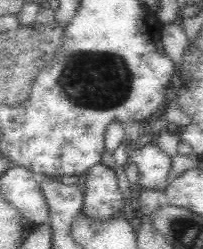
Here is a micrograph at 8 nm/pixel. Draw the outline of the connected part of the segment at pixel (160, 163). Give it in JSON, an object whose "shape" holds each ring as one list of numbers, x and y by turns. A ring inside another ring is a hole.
{"shape":[[147,144,129,153,130,160,138,166,139,188,164,196,172,174,171,159,157,145]]}

